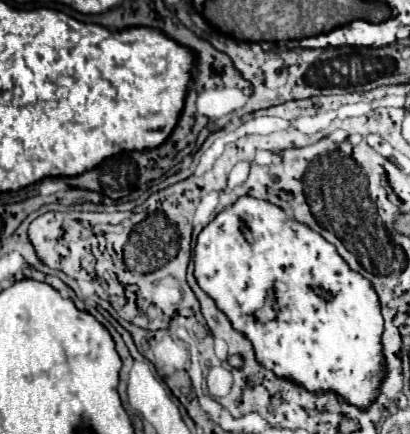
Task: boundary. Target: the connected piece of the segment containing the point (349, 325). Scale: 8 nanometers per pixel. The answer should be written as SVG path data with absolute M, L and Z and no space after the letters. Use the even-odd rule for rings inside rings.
M244 196L244 198L238 198L232 206L224 208L198 236L198 242L196 242L196 248L194 248L194 276L200 284L200 288L216 302L216 306L230 318L232 326L242 332L254 346L256 350L256 358L258 362L272 370L276 376L280 378L290 378L290 380L296 380L296 382L302 382L306 384L308 390L332 390L340 396L344 396L350 404L358 406L358 408L366 408L372 404L372 400L376 398L376 392L378 392L378 386L380 386L380 378L382 378L382 370L384 370L384 358L382 358L382 346L380 346L380 334L384 330L384 320L382 320L382 314L380 314L380 304L378 304L378 296L376 292L372 290L370 282L364 280L358 272L352 272L348 268L348 264L338 256L336 248L326 242L320 234L316 234L314 230L310 230L306 224L298 222L298 220L292 220L288 218L288 214L266 202L266 200L258 200L258 198L250 198L250 196ZM274 288L274 296L276 296L276 306L278 306L278 318L276 320L258 320L256 312L264 308L266 304L266 292Z

